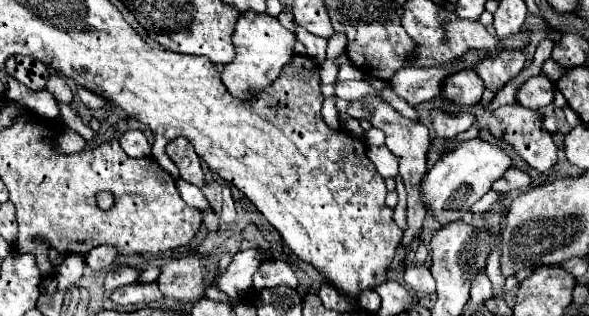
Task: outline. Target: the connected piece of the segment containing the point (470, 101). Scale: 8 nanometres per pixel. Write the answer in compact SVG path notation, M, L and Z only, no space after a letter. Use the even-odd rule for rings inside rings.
M468 70L450 74L442 84L442 96L458 106L478 104L482 92L484 92L484 84L480 84L480 78Z

